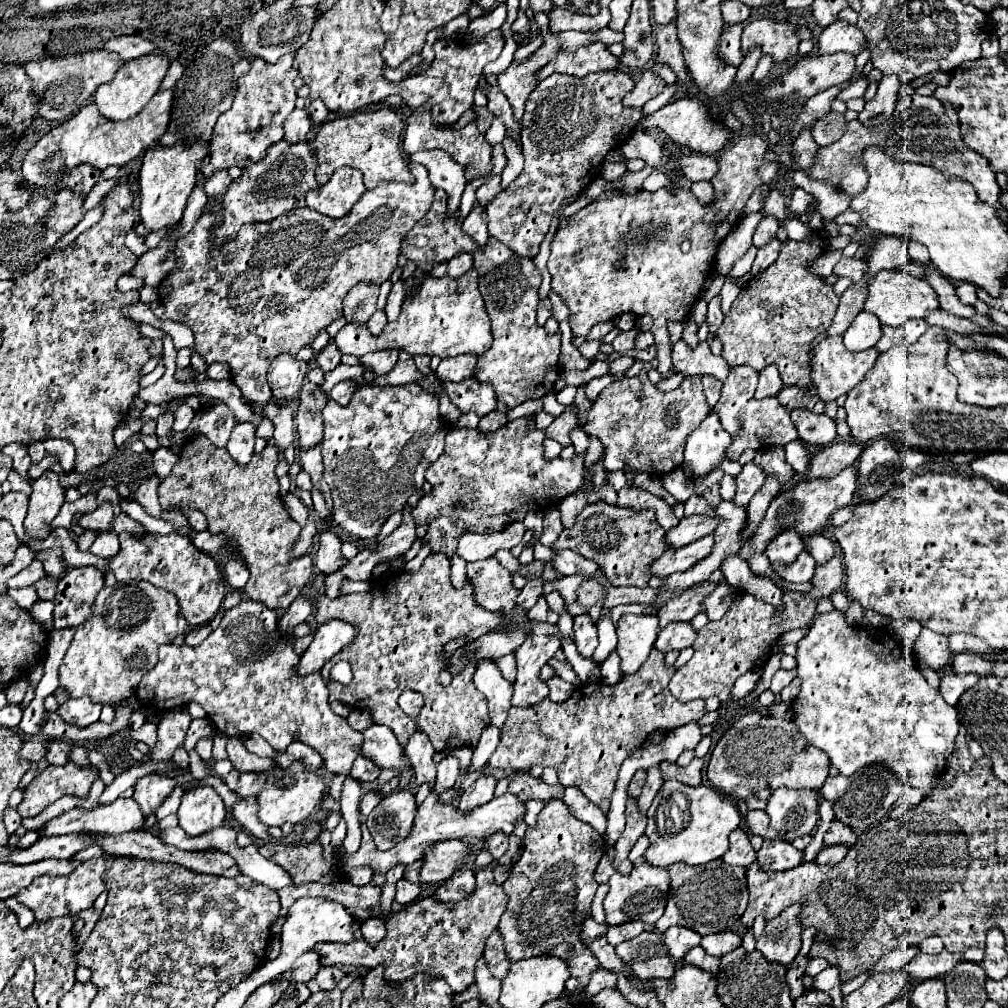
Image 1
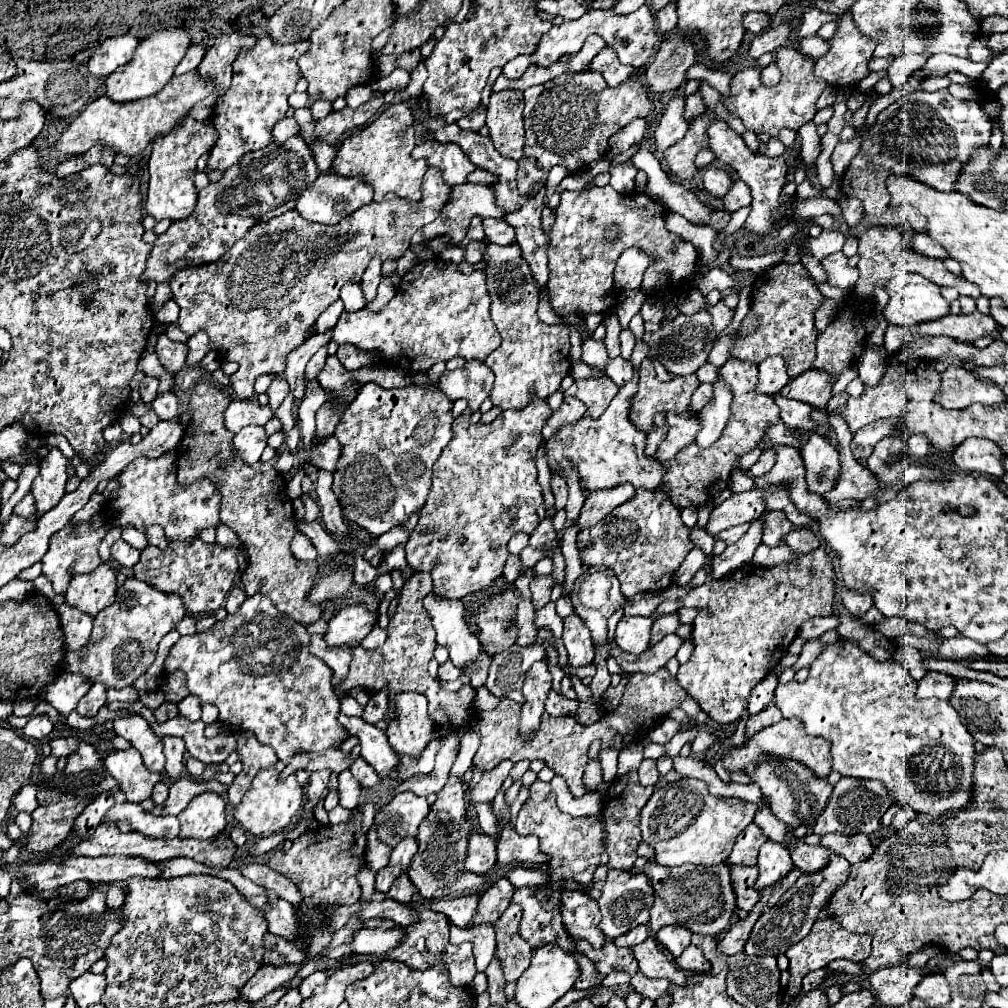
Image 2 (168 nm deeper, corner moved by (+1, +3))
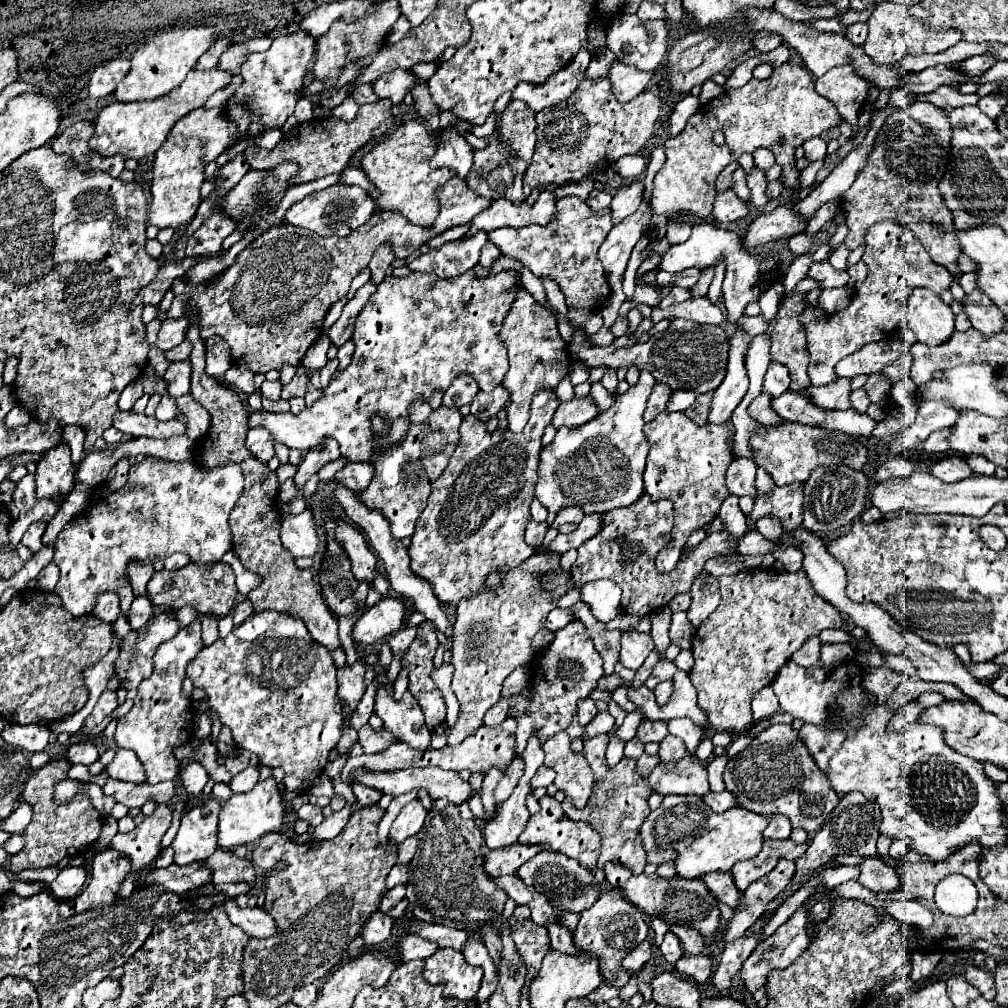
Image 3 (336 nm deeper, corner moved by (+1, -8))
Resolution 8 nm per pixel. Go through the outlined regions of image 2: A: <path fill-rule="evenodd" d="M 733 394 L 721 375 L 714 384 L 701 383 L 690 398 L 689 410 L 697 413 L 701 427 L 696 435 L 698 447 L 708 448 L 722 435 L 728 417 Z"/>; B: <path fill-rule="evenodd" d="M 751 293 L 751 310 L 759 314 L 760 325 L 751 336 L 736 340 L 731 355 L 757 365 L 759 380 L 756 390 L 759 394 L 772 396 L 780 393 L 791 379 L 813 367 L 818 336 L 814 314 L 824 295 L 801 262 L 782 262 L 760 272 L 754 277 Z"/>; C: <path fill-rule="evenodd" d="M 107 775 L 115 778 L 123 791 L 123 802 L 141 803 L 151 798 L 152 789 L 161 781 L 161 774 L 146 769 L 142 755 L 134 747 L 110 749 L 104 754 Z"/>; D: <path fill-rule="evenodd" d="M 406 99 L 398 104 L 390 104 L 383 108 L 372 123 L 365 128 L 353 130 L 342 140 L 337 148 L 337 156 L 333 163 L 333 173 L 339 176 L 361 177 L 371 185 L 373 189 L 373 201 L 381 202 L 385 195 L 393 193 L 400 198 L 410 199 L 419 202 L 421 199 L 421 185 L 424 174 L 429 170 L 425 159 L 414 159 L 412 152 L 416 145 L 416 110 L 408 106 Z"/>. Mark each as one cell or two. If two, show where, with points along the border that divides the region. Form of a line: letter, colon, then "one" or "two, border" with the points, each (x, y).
A: two, border (713, 385), (711, 398), (696, 412)
B: two, border (757, 365), (766, 357), (777, 354), (782, 358), (786, 373), (791, 378)
C: one
D: one

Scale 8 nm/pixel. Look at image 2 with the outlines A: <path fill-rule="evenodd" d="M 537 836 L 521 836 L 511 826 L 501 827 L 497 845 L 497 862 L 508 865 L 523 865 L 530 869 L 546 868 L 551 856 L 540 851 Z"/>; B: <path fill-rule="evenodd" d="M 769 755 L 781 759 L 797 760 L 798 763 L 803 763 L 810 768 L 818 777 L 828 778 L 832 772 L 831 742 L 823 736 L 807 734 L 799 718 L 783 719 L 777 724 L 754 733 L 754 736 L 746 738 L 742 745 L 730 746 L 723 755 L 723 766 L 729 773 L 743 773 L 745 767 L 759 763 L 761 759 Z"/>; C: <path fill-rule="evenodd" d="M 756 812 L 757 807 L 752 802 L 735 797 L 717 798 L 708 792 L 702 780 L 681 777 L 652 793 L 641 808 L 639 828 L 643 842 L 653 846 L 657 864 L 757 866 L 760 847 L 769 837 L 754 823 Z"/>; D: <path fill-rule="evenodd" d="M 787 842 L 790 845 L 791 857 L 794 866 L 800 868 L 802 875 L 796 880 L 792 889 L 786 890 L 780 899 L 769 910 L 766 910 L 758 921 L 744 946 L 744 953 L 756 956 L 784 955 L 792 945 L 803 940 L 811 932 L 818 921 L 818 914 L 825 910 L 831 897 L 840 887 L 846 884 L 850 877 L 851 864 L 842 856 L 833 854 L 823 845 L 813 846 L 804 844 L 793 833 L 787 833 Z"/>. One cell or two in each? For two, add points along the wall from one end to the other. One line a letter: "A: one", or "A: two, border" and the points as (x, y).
A: one
B: one
C: two, border (753, 823), (750, 823), (737, 836), (727, 862)
D: two, border (832, 854), (829, 856), (827, 864), (819, 870), (802, 873)

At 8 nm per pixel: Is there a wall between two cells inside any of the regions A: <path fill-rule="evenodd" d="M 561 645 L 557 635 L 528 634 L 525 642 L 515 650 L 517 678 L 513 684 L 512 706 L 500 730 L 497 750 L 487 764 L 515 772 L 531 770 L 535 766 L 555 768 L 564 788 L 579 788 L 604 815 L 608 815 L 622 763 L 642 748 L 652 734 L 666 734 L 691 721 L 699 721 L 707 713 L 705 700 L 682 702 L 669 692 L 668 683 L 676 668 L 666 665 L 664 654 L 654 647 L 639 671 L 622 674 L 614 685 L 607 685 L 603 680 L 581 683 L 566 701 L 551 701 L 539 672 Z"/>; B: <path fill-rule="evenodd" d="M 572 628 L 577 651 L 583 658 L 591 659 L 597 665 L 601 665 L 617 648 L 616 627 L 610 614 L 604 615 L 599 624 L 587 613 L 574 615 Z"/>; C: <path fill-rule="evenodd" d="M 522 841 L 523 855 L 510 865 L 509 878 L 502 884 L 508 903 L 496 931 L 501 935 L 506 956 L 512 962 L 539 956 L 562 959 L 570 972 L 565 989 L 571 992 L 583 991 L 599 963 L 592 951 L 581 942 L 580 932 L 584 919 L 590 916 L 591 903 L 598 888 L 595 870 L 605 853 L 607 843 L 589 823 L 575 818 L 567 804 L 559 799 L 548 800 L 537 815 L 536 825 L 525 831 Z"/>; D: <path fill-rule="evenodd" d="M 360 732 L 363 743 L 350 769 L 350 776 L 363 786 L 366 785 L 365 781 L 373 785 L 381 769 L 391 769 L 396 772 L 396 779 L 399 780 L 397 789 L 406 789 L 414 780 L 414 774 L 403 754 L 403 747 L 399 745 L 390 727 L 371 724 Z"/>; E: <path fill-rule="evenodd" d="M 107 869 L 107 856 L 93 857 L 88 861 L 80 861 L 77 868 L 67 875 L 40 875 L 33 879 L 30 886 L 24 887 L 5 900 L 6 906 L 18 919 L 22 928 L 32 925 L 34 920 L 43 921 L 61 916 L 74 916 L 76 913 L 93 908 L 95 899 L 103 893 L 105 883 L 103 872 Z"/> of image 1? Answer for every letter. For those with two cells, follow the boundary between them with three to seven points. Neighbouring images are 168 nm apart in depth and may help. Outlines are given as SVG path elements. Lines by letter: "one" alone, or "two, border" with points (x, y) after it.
A: two, border (547, 697), (534, 705), (512, 706)
B: two, border (597, 624), (597, 644), (590, 658)
C: one
D: two, border (360, 754), (371, 761), (381, 768)
E: two, border (15, 896), (19, 902), (33, 913), (35, 919)

